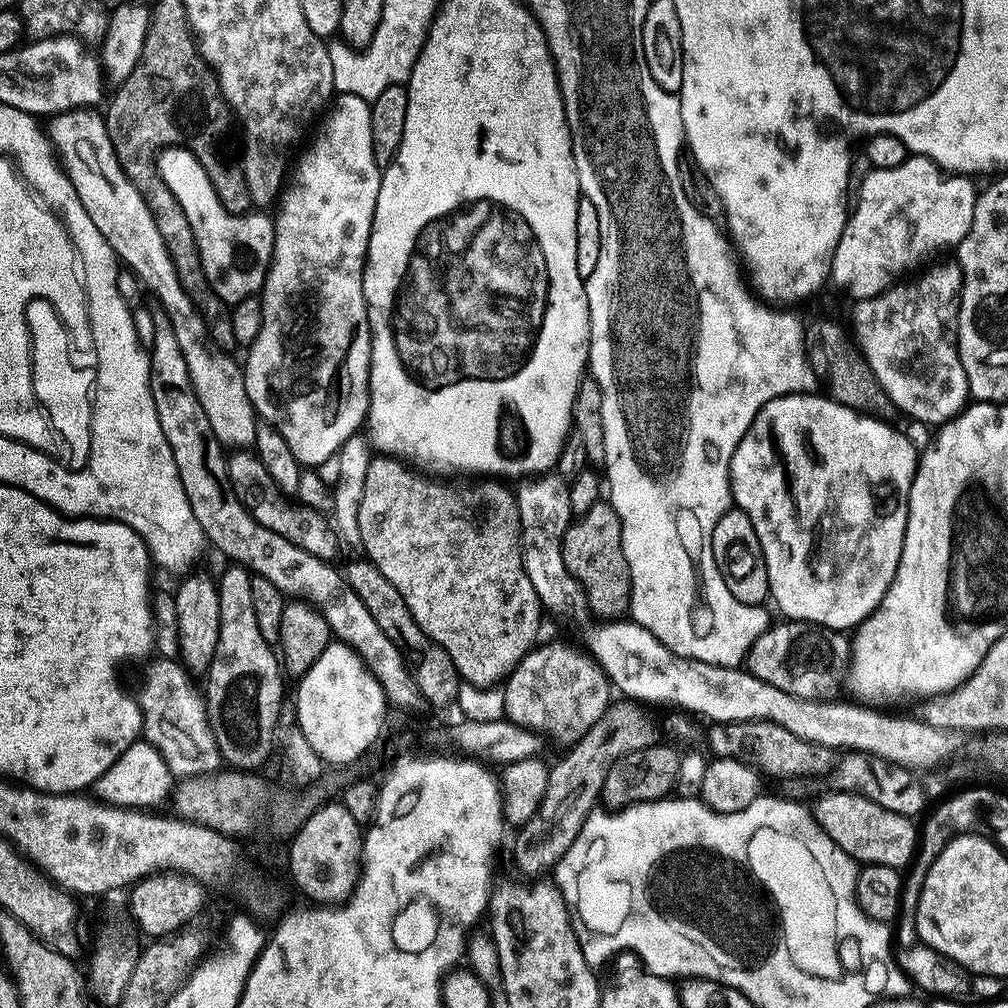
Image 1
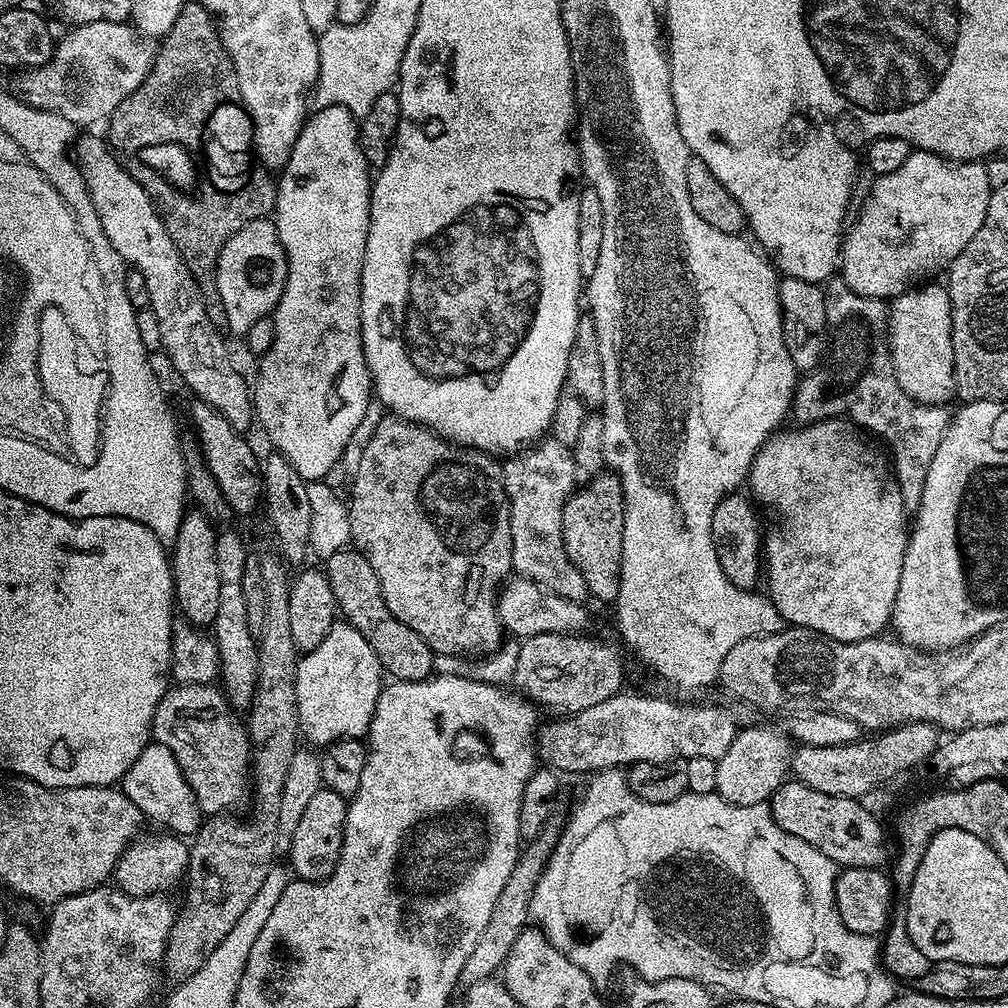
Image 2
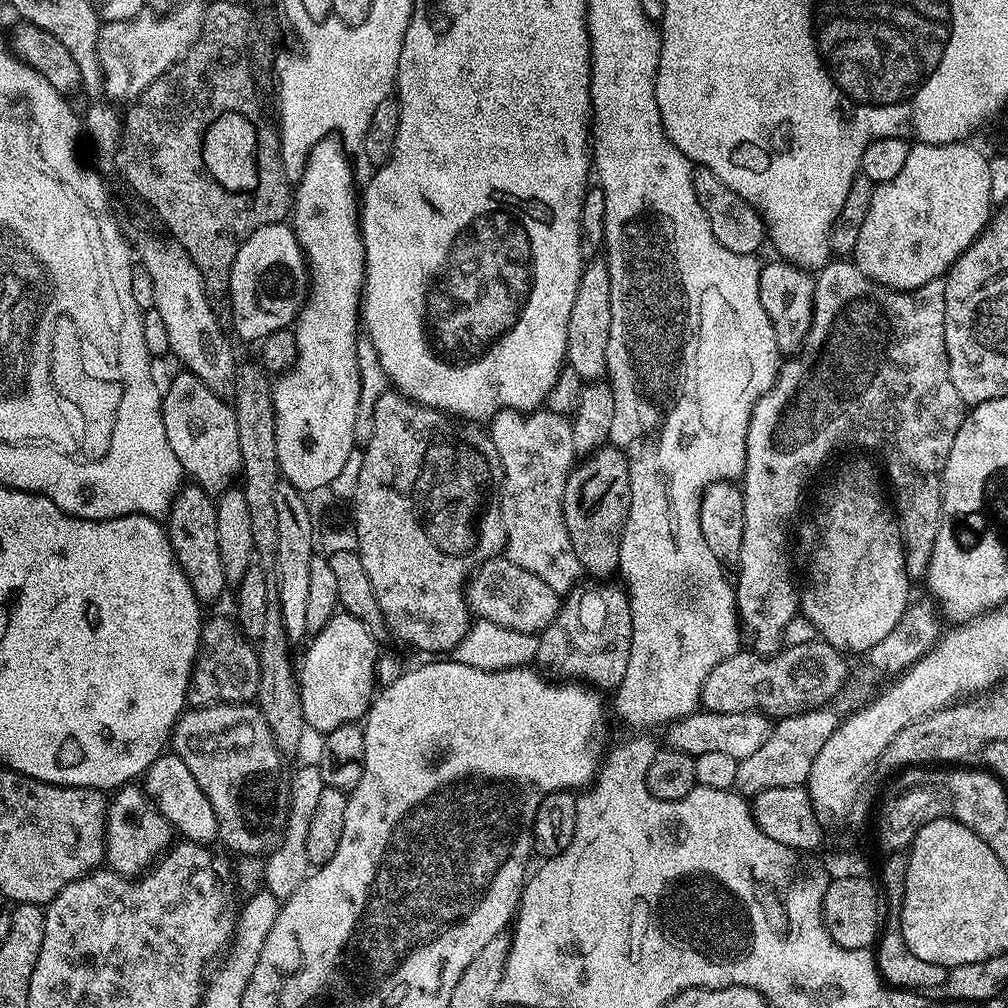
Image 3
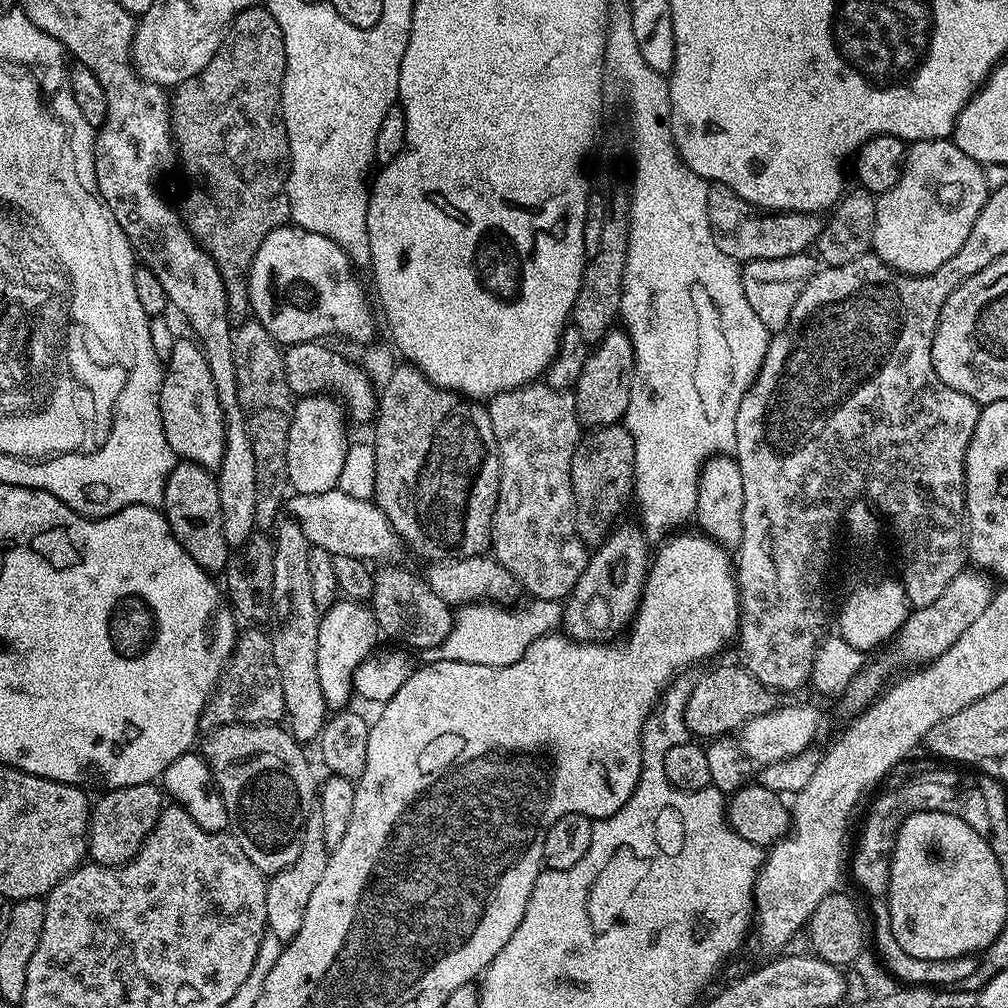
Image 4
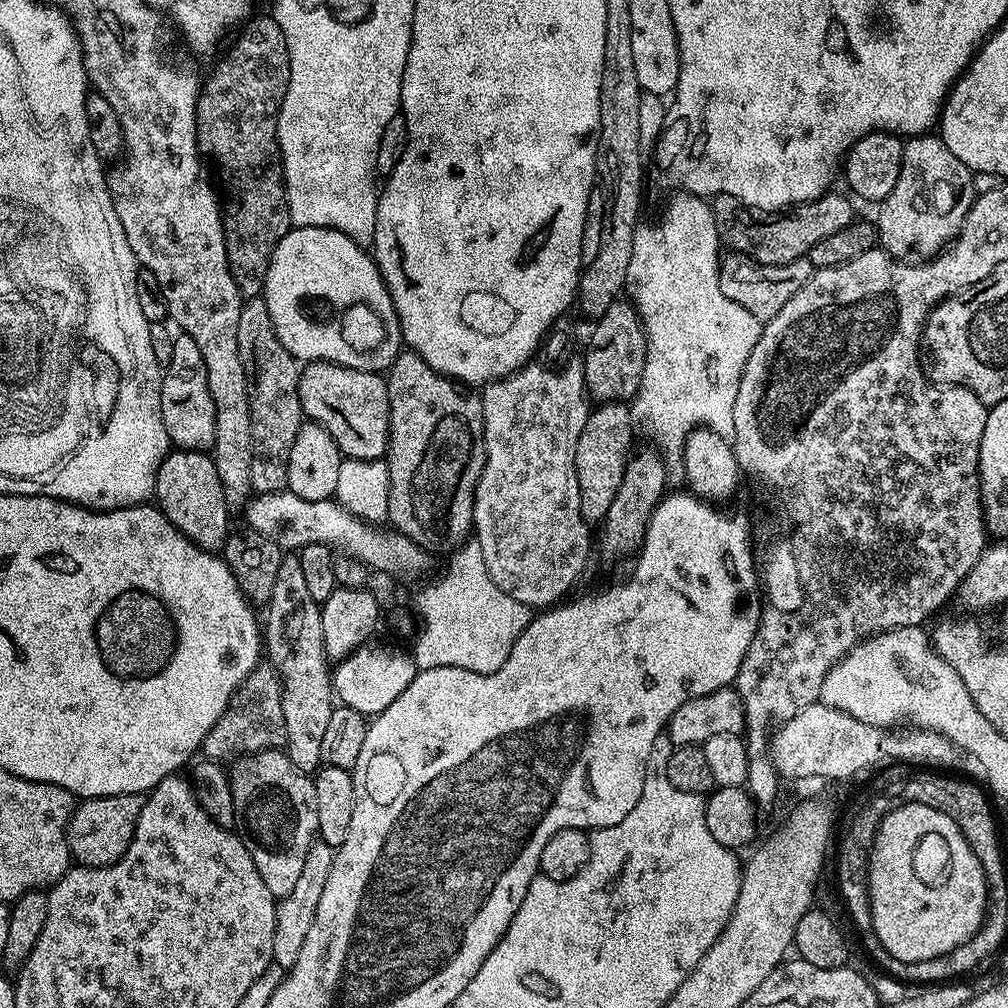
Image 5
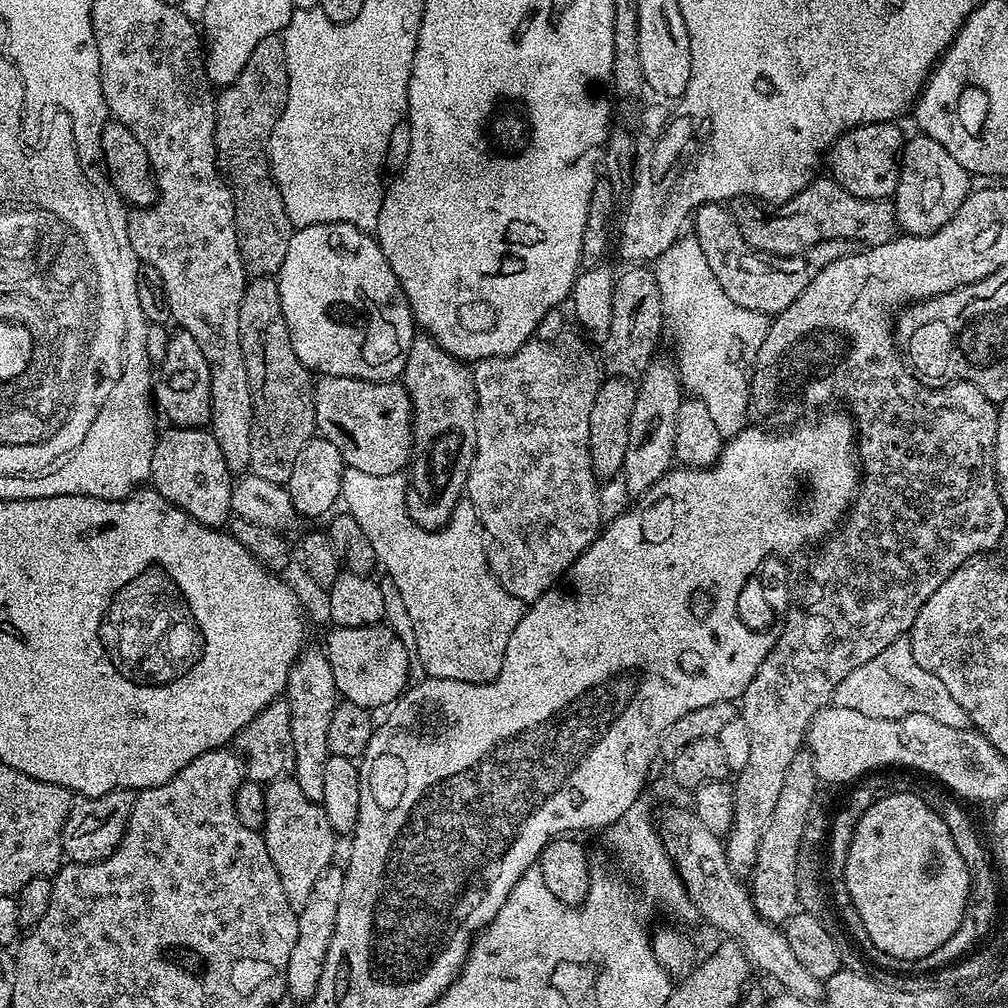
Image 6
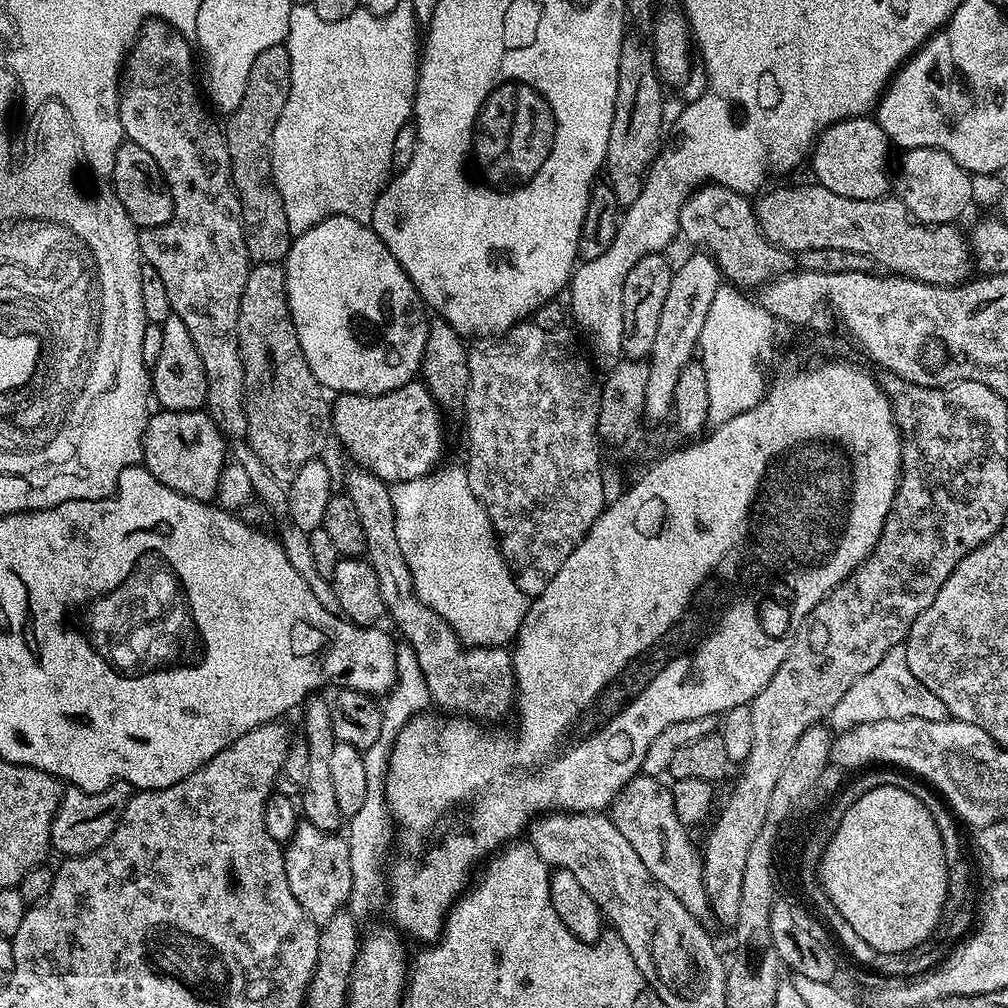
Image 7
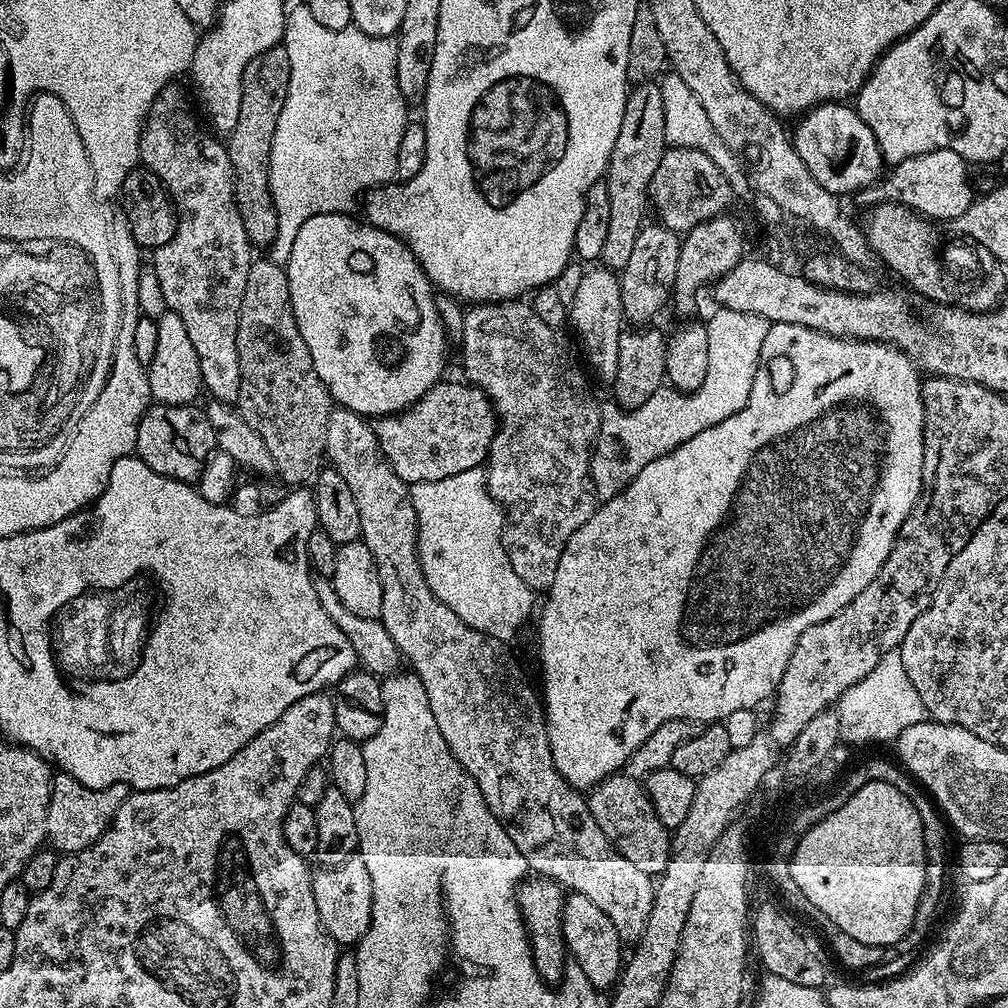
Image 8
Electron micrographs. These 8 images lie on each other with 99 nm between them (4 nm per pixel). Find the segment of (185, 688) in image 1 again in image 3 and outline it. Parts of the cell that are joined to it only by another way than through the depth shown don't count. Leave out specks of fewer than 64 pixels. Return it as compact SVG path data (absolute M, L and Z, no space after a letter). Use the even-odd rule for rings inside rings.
M213 702L207 706L189 707L180 713L172 728L170 748L175 756L186 762L186 770L190 770L190 774L194 774L194 782L202 786L202 794L210 798L210 806L214 806L214 818L218 822L216 834L219 843L224 843L232 852L242 852L240 854L246 858L260 854L256 852L275 852L288 821L288 793L282 790L282 784L280 788L282 753L259 707L248 702Z

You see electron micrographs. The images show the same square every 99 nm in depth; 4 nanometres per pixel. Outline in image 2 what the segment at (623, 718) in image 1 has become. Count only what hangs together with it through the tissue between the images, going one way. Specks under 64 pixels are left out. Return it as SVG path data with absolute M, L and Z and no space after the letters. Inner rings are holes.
M549 822L544 829L532 840L527 841L526 847L521 851L520 857L516 860L514 870L510 874L510 882L498 894L498 902L494 902L494 910L490 922L486 922L486 930L482 930L482 938L478 938L478 946L470 950L470 958L466 958L466 966L462 966L460 984L467 986L495 977L503 969L504 960L510 954L518 934L525 931L530 920L530 909L532 907L532 895L536 884L540 880L545 868L548 867L548 860L556 848L556 842L560 839L561 825Z

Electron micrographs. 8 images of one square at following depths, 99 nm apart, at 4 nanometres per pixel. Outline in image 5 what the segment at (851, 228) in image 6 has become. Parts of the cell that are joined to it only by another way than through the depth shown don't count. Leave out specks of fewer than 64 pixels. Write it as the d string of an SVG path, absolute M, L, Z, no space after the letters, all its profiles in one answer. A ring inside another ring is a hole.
M829 190L816 200L795 205L787 214L773 215L776 216L773 220L759 220L749 205L730 194L715 197L711 206L720 239L727 247L728 244L732 247L729 249L733 253L749 256L759 264L789 264L805 259L810 249L822 242L822 238L830 238L830 234L838 234L838 230L854 222L853 201L845 196L839 196L836 190Z

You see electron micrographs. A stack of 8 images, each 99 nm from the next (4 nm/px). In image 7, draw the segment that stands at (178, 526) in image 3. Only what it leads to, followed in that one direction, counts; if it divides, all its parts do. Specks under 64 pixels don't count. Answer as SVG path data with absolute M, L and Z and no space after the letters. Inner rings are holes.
M156 410L149 415L144 431L143 467L148 469L162 486L186 494L186 498L215 501L220 475L226 463L226 437L220 427L208 417L207 411L170 412Z

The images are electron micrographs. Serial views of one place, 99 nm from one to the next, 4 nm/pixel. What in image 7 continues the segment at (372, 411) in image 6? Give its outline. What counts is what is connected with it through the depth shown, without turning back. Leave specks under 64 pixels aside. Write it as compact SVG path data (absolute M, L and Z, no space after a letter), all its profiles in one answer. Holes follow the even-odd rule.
M415 379L386 394L371 396L339 393L330 404L330 428L331 431L336 431L341 446L360 463L357 465L363 471L373 472L379 480L391 486L429 475L441 463L440 455L444 452L444 420L440 415L442 409L430 394L428 387L419 379Z

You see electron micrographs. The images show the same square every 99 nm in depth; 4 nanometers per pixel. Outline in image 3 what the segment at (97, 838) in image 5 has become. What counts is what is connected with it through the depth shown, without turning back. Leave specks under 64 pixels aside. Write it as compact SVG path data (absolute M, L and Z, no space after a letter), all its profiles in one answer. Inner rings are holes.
M125 786L113 796L116 797L111 797L108 818L104 821L104 859L107 867L119 876L136 878L149 871L169 851L174 829L172 823L152 805L143 787Z

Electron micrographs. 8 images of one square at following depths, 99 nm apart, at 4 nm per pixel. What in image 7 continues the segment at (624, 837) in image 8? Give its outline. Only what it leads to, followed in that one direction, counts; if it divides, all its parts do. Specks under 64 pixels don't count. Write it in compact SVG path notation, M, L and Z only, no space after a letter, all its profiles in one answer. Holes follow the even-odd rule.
M638 775L629 782L623 790L616 795L616 799L610 805L610 815L614 826L622 830L626 842L634 846L638 858L650 870L650 874L690 914L697 920L707 921L710 916L710 905L708 902L708 891L704 881L704 861L701 849L696 848L692 841L689 825L683 824L674 810L674 798L672 797L671 787L663 779L655 776Z

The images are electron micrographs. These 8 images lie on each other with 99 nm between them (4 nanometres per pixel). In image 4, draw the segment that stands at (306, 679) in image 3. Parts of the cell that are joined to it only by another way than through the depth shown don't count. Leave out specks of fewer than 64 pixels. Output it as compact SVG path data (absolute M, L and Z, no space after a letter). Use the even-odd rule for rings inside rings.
M340 598L334 606L330 606L328 612L321 615L318 626L318 686L322 686L322 698L329 709L344 710L349 707L348 699L353 699L354 696L352 679L363 660L377 651L376 636L378 637L376 616L367 603Z

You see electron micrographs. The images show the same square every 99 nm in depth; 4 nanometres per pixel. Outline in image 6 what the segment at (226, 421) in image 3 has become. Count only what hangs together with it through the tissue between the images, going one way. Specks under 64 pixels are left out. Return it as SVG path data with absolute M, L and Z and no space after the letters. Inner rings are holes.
M176 330L169 335L166 362L159 364L154 380L154 404L168 415L167 423L177 428L203 428L212 419L210 366L206 366L202 349L189 332Z

